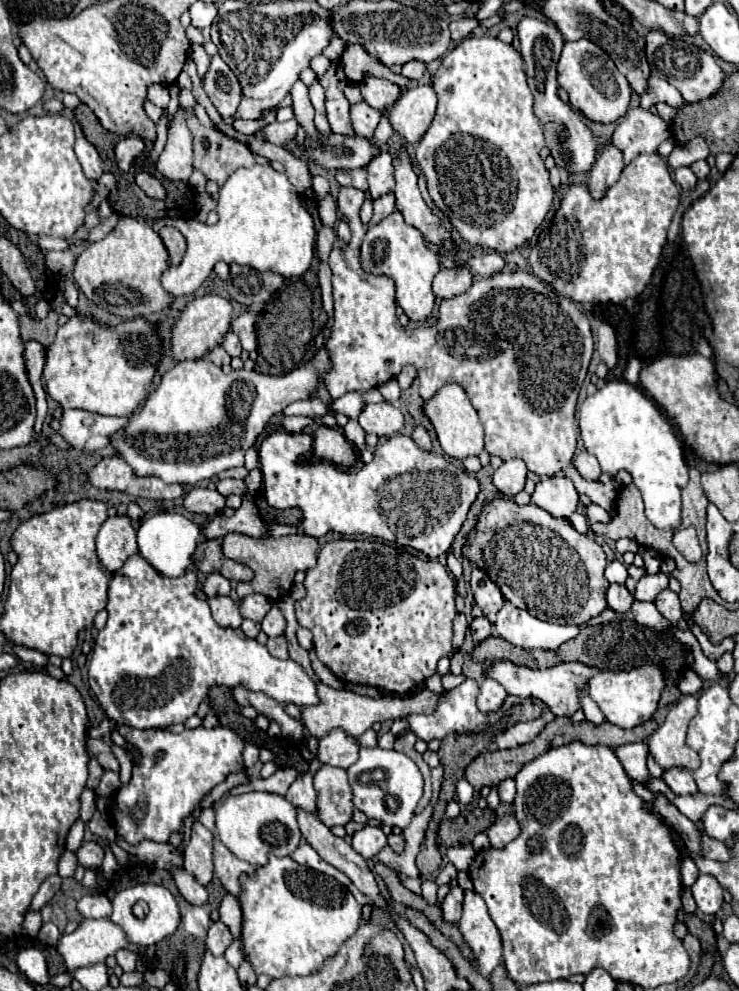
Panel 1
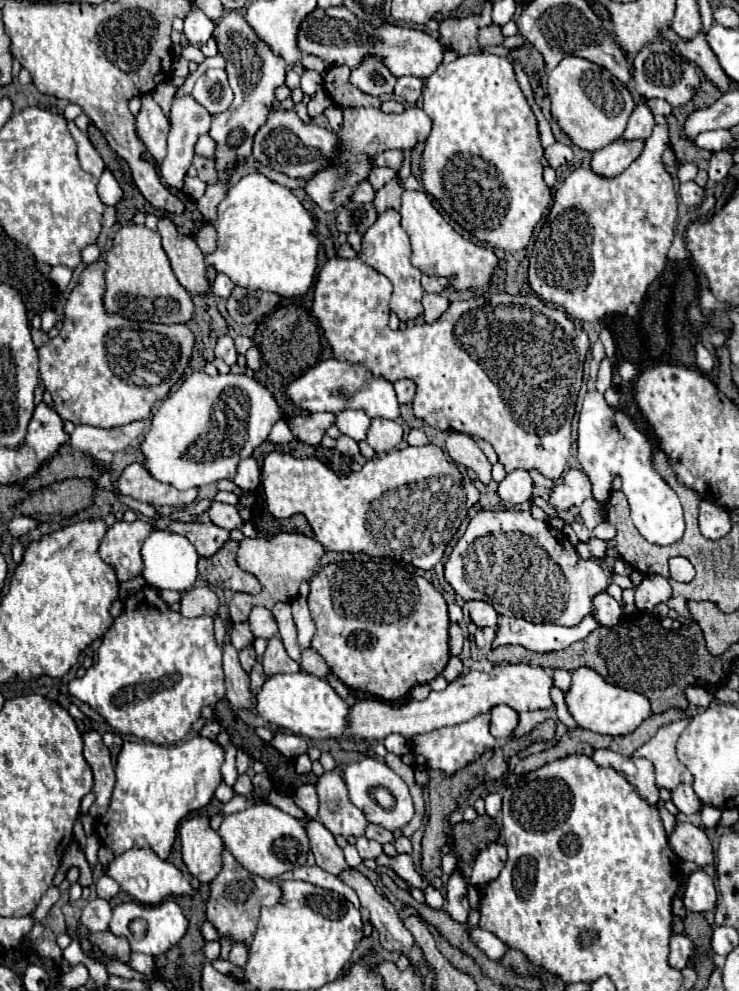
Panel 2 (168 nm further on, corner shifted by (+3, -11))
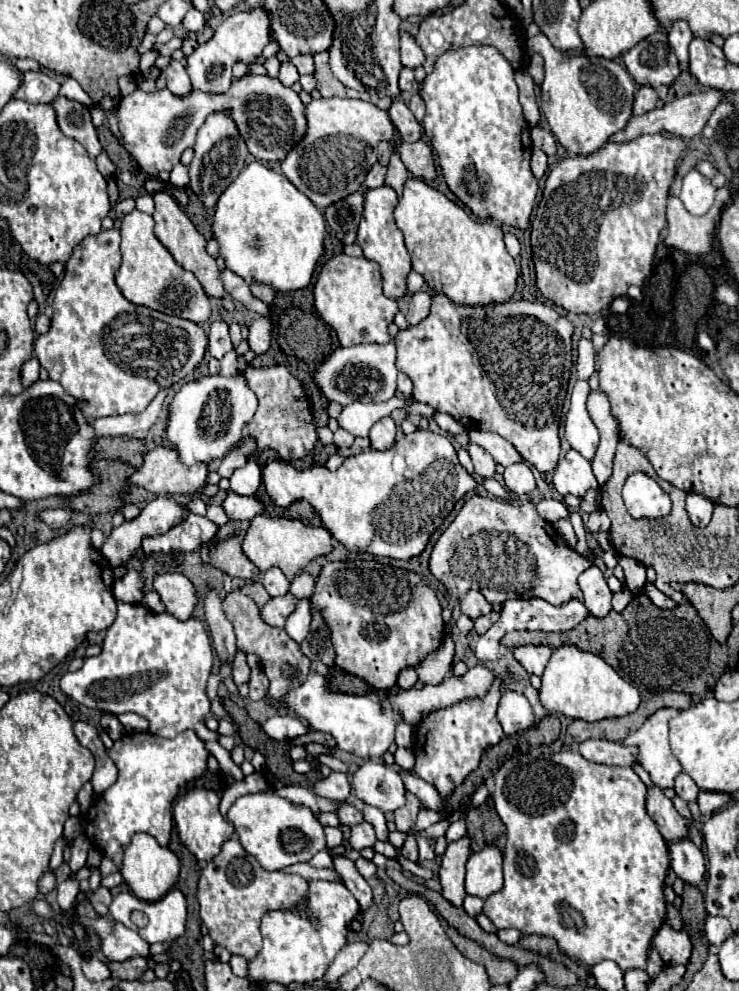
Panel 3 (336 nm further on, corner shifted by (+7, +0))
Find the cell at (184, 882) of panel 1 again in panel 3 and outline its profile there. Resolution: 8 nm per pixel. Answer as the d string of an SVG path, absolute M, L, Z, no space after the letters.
M137 833L131 841L131 845L125 851L125 859L123 859L123 879L125 883L131 887L131 891L143 899L143 901L157 901L159 897L163 897L175 883L179 877L179 859L177 855L167 849L161 847L155 837L151 837L149 833Z

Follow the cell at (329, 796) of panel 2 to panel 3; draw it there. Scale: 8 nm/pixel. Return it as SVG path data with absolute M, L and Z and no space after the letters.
M341 803L341 807L339 807L339 819L341 819L341 823L343 825L347 825L347 827L353 827L353 825L357 825L357 823L363 823L365 819L363 819L363 813L359 811L359 809L355 809L355 807L351 807L351 805L347 805L347 803Z

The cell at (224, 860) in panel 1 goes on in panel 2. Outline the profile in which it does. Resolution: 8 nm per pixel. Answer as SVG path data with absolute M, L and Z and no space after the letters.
M223 850L223 868L209 886L211 886L211 896L207 902L207 920L219 930L221 936L229 934L235 942L241 942L245 946L249 946L253 940L261 906L275 906L281 898L281 890L275 882L269 882L257 874L247 872L231 856L229 850Z

